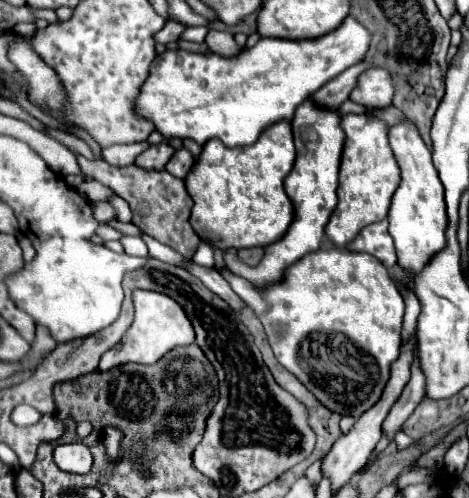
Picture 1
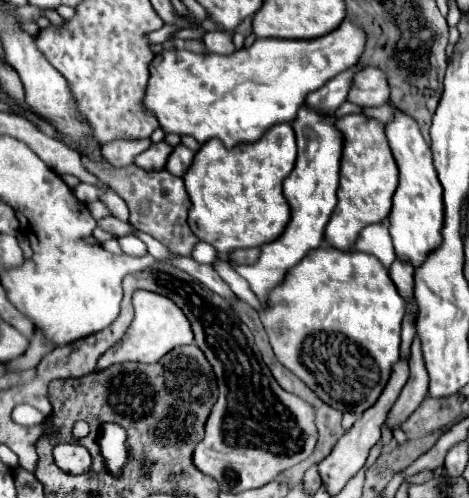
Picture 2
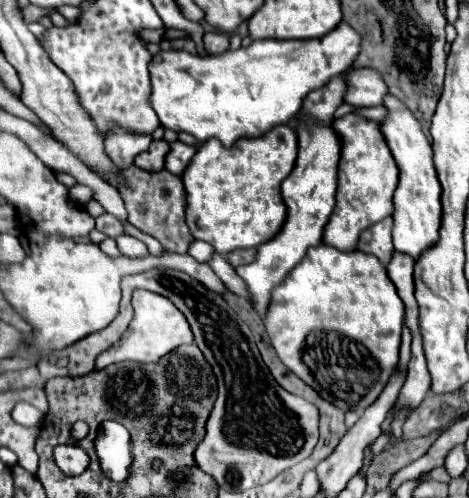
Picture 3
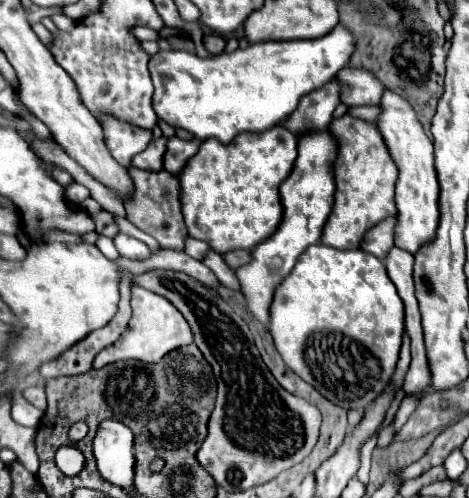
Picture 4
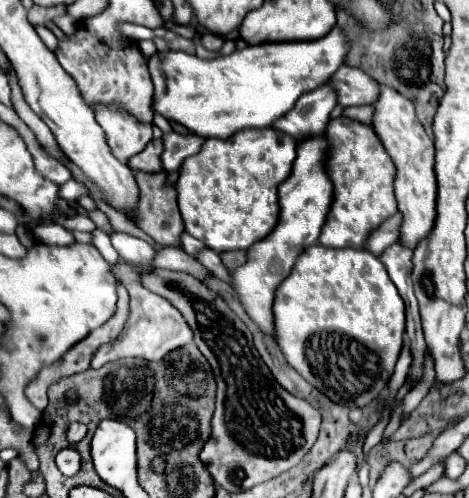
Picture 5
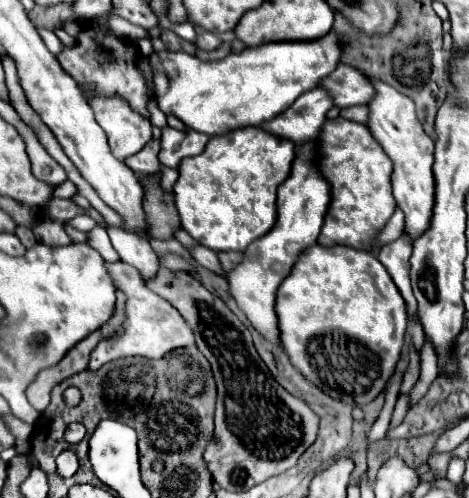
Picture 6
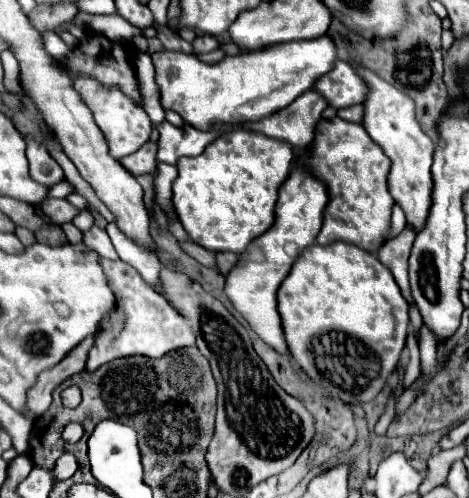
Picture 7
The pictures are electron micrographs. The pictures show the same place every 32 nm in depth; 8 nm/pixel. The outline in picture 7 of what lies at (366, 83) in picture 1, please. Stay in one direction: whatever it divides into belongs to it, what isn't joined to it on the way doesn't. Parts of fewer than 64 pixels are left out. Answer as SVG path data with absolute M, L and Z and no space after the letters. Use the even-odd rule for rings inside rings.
M336 62L336 68L324 74L314 90L318 90L334 108L348 108L362 104L368 96L368 86L362 76L346 62Z

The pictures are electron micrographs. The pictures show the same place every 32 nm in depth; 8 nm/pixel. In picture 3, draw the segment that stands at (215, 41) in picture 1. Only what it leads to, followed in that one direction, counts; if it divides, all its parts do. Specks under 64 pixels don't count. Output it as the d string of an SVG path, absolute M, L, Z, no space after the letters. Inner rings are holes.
M222 32L204 34L204 46L210 54L224 54L230 50L230 36Z

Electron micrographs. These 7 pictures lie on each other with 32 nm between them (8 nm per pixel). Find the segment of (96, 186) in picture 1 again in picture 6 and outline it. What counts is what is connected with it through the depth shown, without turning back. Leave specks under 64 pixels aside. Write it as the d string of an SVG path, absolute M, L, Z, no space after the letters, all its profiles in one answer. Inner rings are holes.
M66 180L64 184L60 184L58 188L56 188L56 192L54 192L54 196L56 198L72 198L72 196L76 196L78 194L78 188L76 188L76 184L72 184L70 180Z

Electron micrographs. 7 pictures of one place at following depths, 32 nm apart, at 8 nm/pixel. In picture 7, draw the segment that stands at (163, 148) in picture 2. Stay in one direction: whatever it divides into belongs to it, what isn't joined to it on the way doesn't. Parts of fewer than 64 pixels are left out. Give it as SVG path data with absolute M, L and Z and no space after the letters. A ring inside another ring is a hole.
M146 142L144 148L140 148L138 152L126 156L124 160L120 160L134 176L140 176L140 174L148 174L148 172L156 172L158 168L158 158L156 158L156 152L158 152L158 144L156 142Z

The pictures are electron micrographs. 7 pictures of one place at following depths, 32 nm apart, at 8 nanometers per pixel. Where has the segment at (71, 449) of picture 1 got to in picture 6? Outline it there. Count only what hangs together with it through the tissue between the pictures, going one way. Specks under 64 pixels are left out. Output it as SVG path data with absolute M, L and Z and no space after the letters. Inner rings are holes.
M64 450L56 459L57 471L66 478L74 476L78 470L78 456L74 450Z

